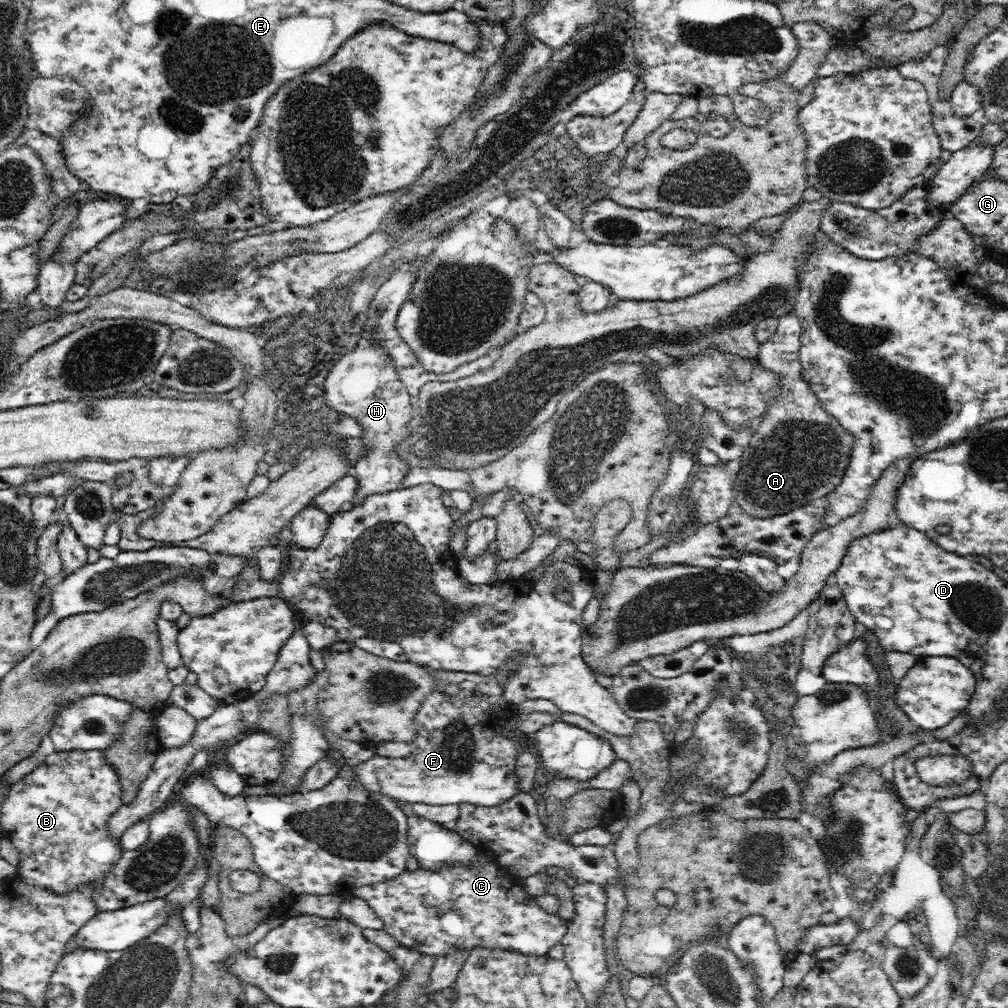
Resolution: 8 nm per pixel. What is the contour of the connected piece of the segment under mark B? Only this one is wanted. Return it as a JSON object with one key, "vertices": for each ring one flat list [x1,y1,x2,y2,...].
{"vertices":[[101,750,56,752,45,756,34,772,15,782,3,802,1,812,2,836,8,838,20,852,22,861,16,874,26,884,45,888,56,894,66,894,78,886,99,889,106,874,120,861,123,854,120,838,108,829,108,820,123,805,121,784,111,764]]}

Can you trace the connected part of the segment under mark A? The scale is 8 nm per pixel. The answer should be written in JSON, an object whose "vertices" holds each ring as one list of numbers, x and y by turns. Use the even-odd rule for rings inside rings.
{"vertices":[[794,309,777,319,778,324,774,334,770,335,770,342,763,342,759,346,757,356,762,369,774,373,780,379,777,384,777,393,767,404,763,419,756,424,751,441,742,453,733,481,734,503,752,518,780,516,780,514,792,512,825,498,842,482,846,468,850,464,850,454,854,446,854,435,851,435,836,417,830,415,822,407,820,399,802,377,802,365,799,361,802,329,800,319,795,315]]}

